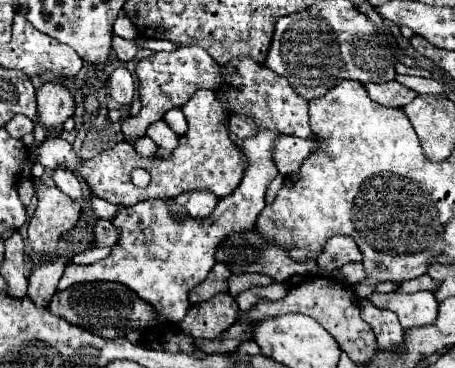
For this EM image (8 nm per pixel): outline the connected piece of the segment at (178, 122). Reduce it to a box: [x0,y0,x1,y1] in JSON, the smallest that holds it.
[164,109,188,135]

